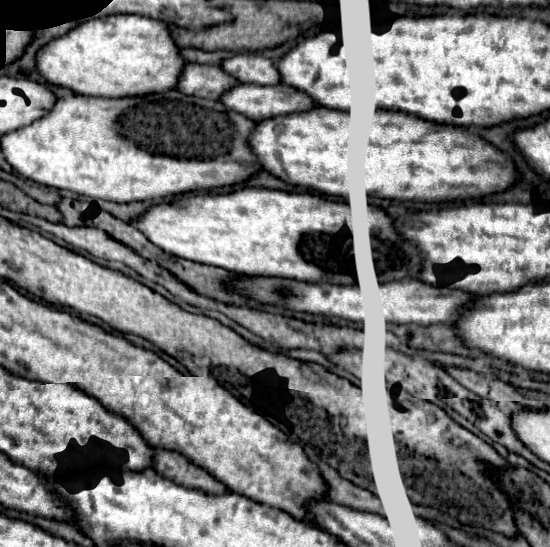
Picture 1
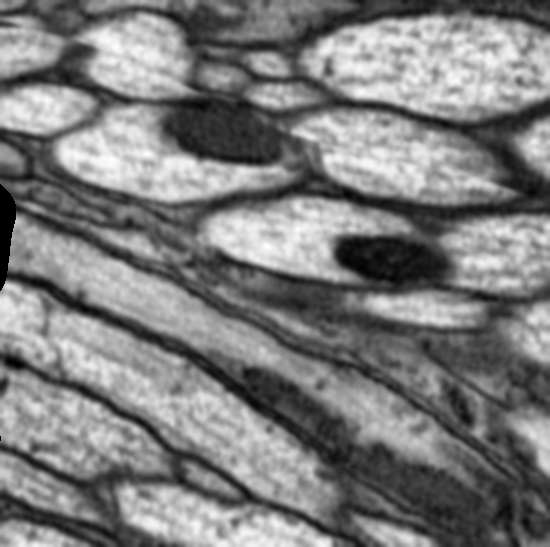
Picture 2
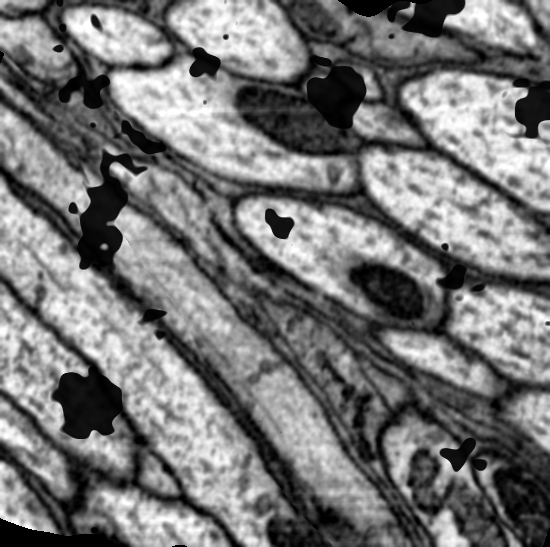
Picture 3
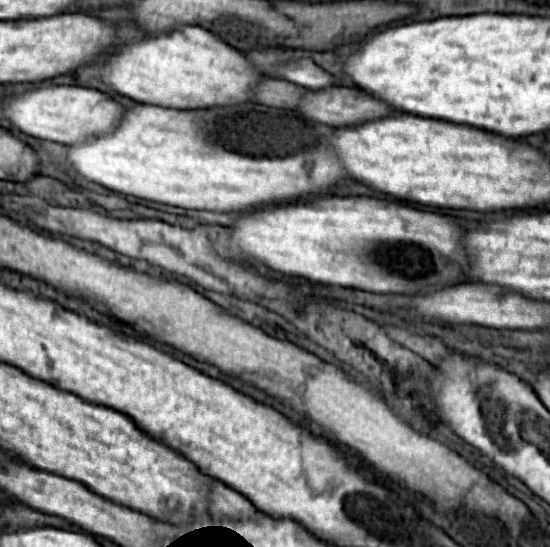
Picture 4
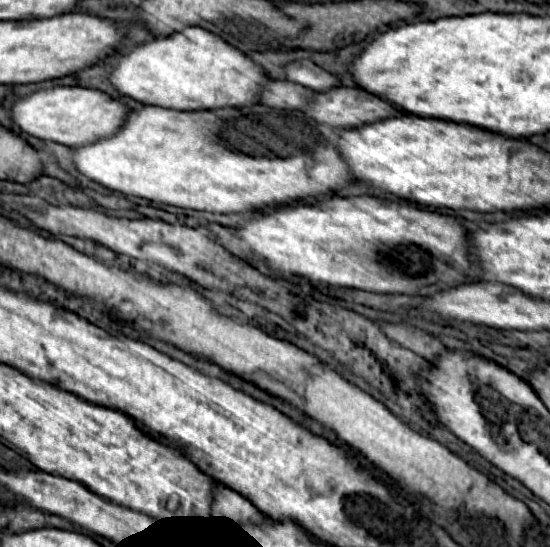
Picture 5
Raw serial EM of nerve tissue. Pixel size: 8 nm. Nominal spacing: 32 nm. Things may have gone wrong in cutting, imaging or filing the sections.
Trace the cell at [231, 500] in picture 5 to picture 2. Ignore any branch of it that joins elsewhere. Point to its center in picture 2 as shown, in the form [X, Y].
[210, 482]

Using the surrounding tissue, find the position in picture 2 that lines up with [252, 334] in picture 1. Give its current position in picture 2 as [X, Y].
[288, 338]

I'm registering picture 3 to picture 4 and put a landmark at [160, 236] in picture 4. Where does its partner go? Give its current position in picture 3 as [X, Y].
[172, 188]

